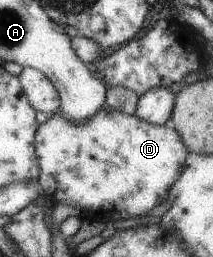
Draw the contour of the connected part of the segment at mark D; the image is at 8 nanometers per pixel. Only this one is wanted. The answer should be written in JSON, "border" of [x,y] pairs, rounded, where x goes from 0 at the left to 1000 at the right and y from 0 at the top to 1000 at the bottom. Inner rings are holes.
{"border":[[[479,405],[469,428],[394,475],[319,475],[291,444],[254,436],[249,451],[174,486],[160,560],[183,638],[183,735],[216,778],[362,802],[376,852],[502,872],[563,848],[667,840],[751,794],[854,669],[883,599],[854,537],[789,482],[695,482],[624,444],[526,428],[498,405]]]}

